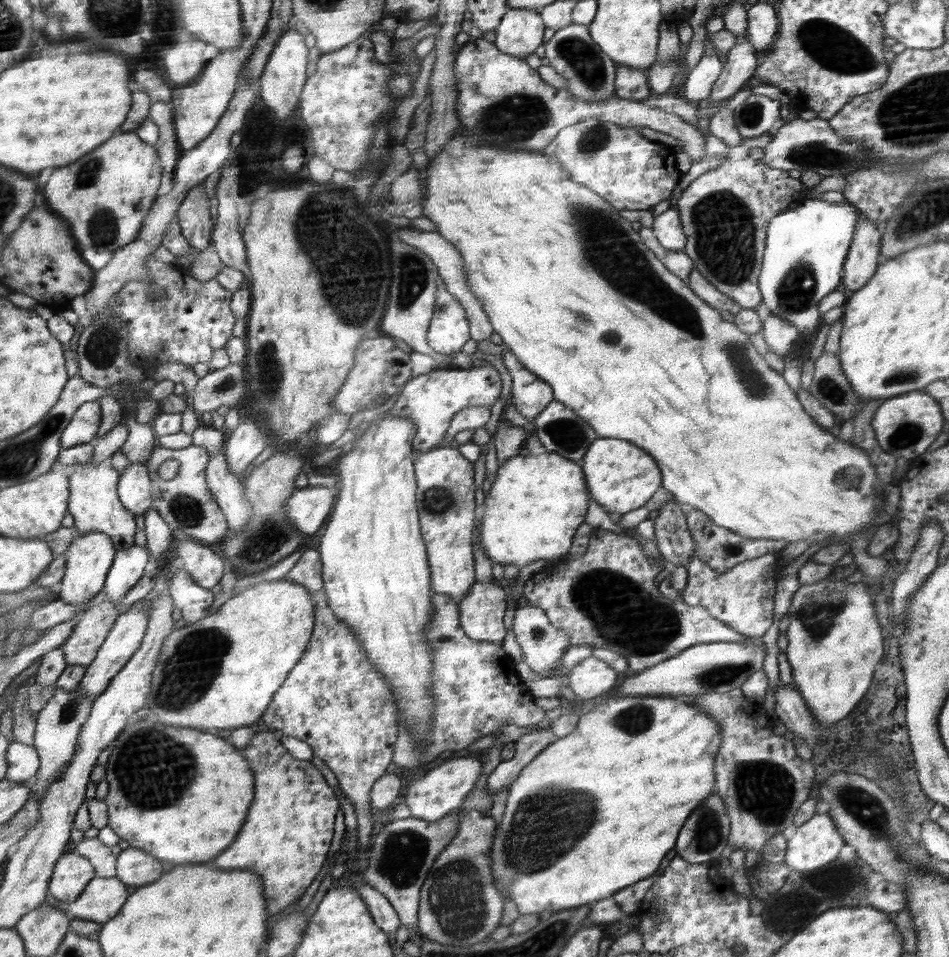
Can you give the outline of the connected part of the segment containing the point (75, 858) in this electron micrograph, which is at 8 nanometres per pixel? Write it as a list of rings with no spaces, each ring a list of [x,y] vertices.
[[[74,850],[58,861],[50,893],[59,901],[72,904],[85,893],[96,877],[97,867],[90,858]]]

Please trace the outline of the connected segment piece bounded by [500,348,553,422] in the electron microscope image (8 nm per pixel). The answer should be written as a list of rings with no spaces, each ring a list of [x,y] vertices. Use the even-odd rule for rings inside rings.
[[[508,350],[501,356],[504,366],[512,376],[512,389],[509,402],[514,403],[516,410],[526,420],[533,422],[537,414],[553,400],[551,386],[538,378],[533,372],[522,366],[522,363]]]

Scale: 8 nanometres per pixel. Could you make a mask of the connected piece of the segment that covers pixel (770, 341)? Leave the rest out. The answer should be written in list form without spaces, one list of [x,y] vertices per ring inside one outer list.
[[[770,314],[763,322],[761,333],[766,338],[766,344],[770,346],[772,354],[785,357],[793,343],[798,340],[799,332],[786,320]]]

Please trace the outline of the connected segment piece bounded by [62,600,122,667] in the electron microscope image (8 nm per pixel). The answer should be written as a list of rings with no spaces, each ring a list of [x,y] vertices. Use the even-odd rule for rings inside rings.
[[[112,600],[96,604],[83,613],[73,637],[62,646],[68,664],[89,667],[98,658],[120,615],[118,604]]]

